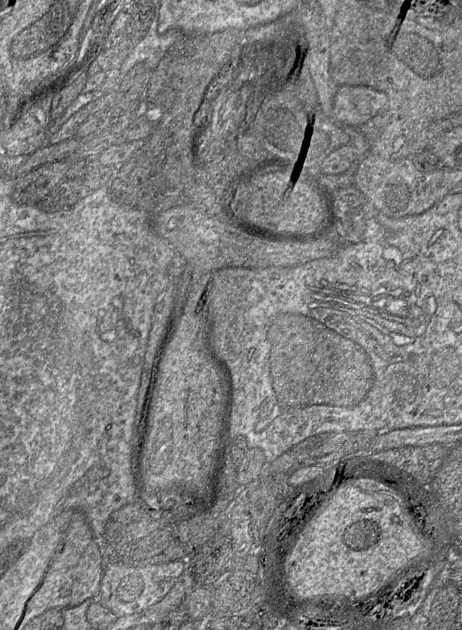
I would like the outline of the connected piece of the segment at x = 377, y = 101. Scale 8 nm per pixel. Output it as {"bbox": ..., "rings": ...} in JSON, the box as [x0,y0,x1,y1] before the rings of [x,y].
{"bbox":[333,85,387,127],"rings":[[[364,85],[339,86],[333,100],[333,118],[346,126],[360,127],[368,123],[380,110],[387,109],[385,92]]]}

